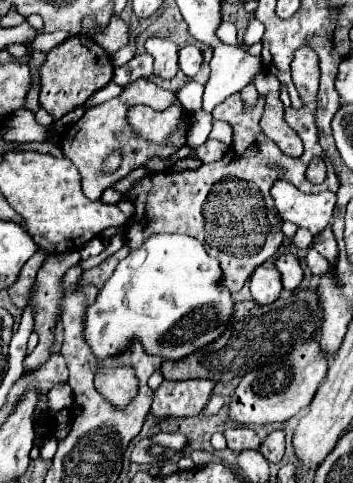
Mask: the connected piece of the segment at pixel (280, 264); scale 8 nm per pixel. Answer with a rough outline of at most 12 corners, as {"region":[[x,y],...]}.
{"region":[[281,254],[275,266],[283,288],[293,292],[303,280],[297,256]]}

